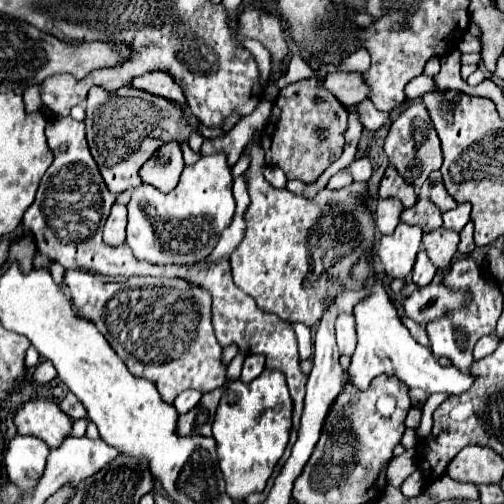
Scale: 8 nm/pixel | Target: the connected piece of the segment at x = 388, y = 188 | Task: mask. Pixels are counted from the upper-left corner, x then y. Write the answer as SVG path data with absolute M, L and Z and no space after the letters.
M389 167L385 171L385 177L379 187L379 197L395 197L403 203L403 207L413 207L417 201L415 189L395 171L395 167Z

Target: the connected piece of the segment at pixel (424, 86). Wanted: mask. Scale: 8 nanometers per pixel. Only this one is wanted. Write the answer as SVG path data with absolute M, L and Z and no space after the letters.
M419 75L419 77L411 79L411 83L407 83L407 87L405 87L405 95L407 95L407 99L411 99L411 101L421 99L427 91L435 91L433 79L427 77L427 75Z

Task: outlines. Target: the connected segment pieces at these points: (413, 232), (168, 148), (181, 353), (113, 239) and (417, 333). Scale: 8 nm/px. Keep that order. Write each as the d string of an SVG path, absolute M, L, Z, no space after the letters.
M399 223L393 235L383 235L379 241L379 261L383 271L391 277L407 277L413 269L423 231L419 227Z
M171 141L171 143L165 143L157 151L157 155L153 155L141 167L139 175L141 175L143 183L149 183L149 185L157 187L159 191L169 193L177 185L183 167L185 167L185 161L183 161L181 147L177 141Z
M65 271L65 285L71 291L75 313L93 321L95 327L105 335L115 353L125 361L127 369L135 377L149 379L157 385L161 397L167 403L185 391L195 389L199 393L213 391L225 383L227 365L223 363L223 347L215 339L211 327L211 293L183 277L129 277L127 281L105 283L89 271Z
M115 203L105 223L105 229L103 229L103 241L113 247L123 245L125 243L125 225L127 225L127 209L125 205Z
M405 317L405 319L403 319L403 323L405 323L405 327L409 329L409 333L413 335L413 339L417 339L421 345L429 345L427 331L425 331L419 323L415 323L415 321L413 321L413 319L409 319L409 317Z

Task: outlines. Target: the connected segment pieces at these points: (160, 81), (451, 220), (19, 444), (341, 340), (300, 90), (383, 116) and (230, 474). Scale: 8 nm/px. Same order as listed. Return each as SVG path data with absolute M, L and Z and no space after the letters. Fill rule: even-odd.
M149 71L147 75L135 77L133 79L133 87L135 89L143 89L147 93L155 93L155 95L163 95L167 99L173 99L177 103L183 103L183 89L179 87L179 83L175 83L175 79L171 79L171 75L167 75L165 71Z
M459 203L455 209L443 213L443 227L461 231L471 219L471 203Z
M17 435L11 439L5 455L7 475L9 479L21 489L21 493L31 493L35 489L35 483L43 477L45 463L47 463L49 447L37 439L37 437L25 437Z
M339 315L335 329L337 329L339 353L351 357L355 351L355 319L353 319L353 315Z
M321 77L303 79L287 85L279 91L271 117L261 131L261 147L265 151L267 165L281 167L287 179L299 179L305 183L315 181L343 151L343 133L347 129L347 111L345 107L329 93L317 89ZM315 97L323 97L323 103L313 103ZM317 129L327 129L327 139L317 137Z
M371 99L359 103L357 107L359 107L361 123L363 123L363 127L369 129L369 131L377 131L377 129L383 127L383 125L387 123L387 119L389 119L389 113L387 113L387 111L379 111L379 109L371 103Z
M265 369L251 383L237 379L223 393L213 421L213 437L217 441L217 457L227 483L227 493L233 499L243 501L247 495L265 489L267 479L273 475L273 469L287 447L291 411L293 401L281 371Z

